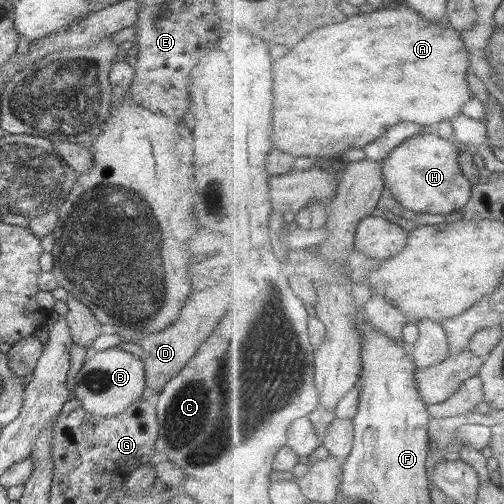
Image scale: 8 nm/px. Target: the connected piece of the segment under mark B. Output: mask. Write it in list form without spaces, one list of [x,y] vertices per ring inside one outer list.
[[[116,347],[103,352],[90,349],[76,375],[72,397],[76,397],[83,408],[94,416],[114,417],[124,413],[130,404],[143,398],[145,388],[145,364],[140,357]]]

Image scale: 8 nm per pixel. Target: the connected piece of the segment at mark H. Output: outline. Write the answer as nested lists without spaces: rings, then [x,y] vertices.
[[[435,129],[421,132],[405,140],[382,162],[387,186],[398,202],[416,213],[447,215],[462,211],[473,198],[475,185],[466,176],[461,153],[452,138],[443,138]]]

